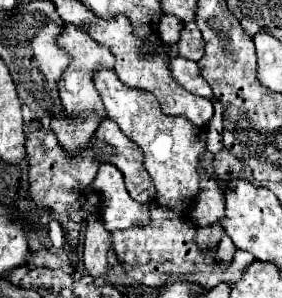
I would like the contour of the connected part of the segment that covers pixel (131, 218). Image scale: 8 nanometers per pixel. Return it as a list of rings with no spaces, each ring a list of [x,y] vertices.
[[[101,163],[91,186],[103,197],[105,227],[109,231],[129,229],[135,225],[147,225],[151,221],[151,203],[139,203],[131,199],[125,189],[123,175],[110,163]]]

